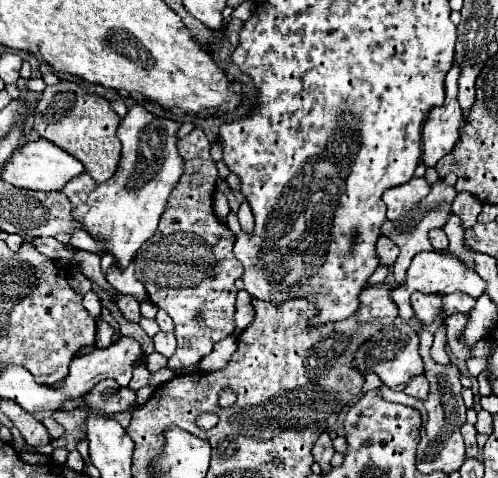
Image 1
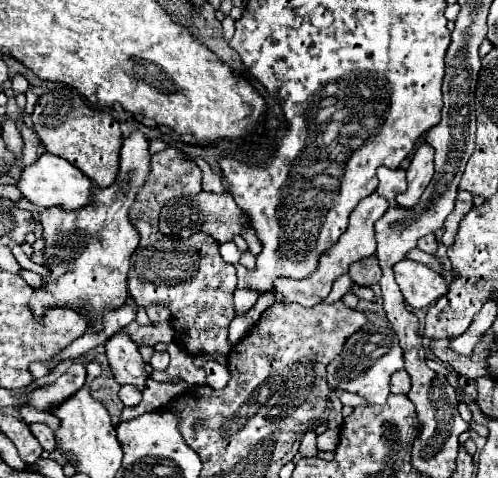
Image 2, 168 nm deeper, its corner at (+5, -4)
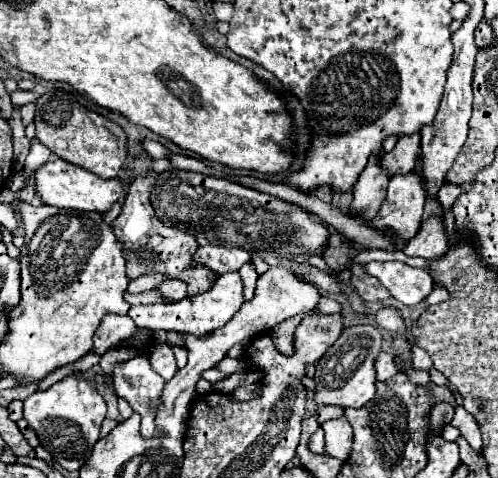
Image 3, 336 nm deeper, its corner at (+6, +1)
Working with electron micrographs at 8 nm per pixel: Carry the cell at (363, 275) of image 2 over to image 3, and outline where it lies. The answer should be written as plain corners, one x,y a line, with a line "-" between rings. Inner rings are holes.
355,264
355,266
351,268
351,272
353,272
351,284
353,284
355,290
361,294
363,300
373,302
373,300
387,300
387,298
391,298
389,290
385,290
385,286
381,286
381,282
377,282
377,278
365,274
363,266

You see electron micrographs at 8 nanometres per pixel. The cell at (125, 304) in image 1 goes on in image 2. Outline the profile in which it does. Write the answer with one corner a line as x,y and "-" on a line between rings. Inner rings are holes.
116,331
106,341
106,355
108,363
112,367
112,373
120,385
136,385
138,389
144,389
144,383
148,379
146,363
132,341
132,337
126,331

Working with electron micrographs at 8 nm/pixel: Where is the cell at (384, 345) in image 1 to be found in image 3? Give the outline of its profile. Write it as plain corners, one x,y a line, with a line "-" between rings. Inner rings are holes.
363,324
343,330
339,340
325,352
325,356
315,364
315,404
339,406
339,408
361,408
375,396
375,370
373,358
381,352
383,338
375,326

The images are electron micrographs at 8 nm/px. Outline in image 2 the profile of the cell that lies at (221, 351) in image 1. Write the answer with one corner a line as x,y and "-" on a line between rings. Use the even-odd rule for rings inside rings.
214,359
206,361
204,363
204,371
206,371
206,383
212,387
212,389
224,389
230,375
228,375
228,369
224,363
218,363

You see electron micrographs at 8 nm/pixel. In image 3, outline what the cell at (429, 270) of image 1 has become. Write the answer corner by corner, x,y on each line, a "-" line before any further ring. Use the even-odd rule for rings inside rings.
369,262
365,272
377,278
399,302
419,304
433,290
433,278
423,268
411,268
403,262

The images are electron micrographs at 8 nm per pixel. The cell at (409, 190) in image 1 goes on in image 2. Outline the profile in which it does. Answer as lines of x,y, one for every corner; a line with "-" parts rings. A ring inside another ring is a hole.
378,167
378,179
380,185
376,193
390,203
390,207
396,207
396,195
404,193
408,187
406,181
406,171
404,169
388,169
388,167

